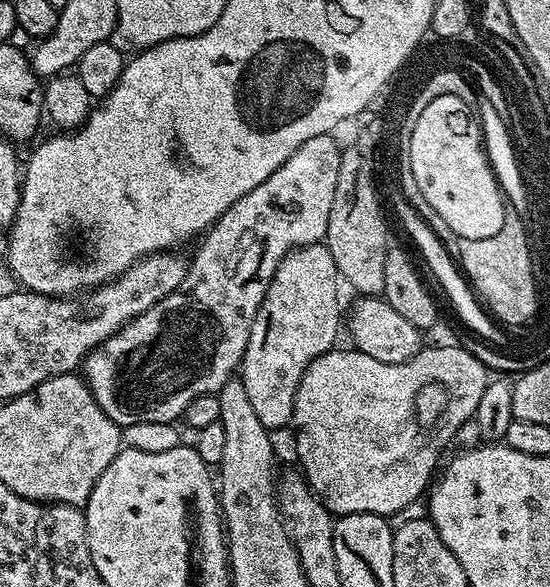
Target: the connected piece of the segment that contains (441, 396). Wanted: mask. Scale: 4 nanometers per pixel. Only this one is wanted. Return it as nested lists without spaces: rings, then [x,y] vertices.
[[[443,344],[440,348],[420,347],[416,356],[396,364],[377,362],[377,358],[369,358],[369,354],[364,352],[354,350],[348,350],[348,352],[339,351],[332,350],[321,354],[307,367],[301,382],[297,386],[291,424],[293,429],[295,428],[295,452],[299,455],[300,464],[298,464],[298,467],[305,477],[308,487],[315,493],[320,503],[336,517],[344,516],[345,514],[377,514],[378,516],[391,518],[394,517],[394,512],[405,511],[422,492],[424,495],[428,491],[429,485],[440,467],[439,455],[442,454],[443,447],[446,444],[450,445],[455,439],[457,430],[461,430],[464,422],[474,417],[477,410],[477,402],[481,402],[481,394],[485,394],[489,370],[476,356],[469,354],[466,347],[459,346],[459,348],[454,348],[451,344]]]

